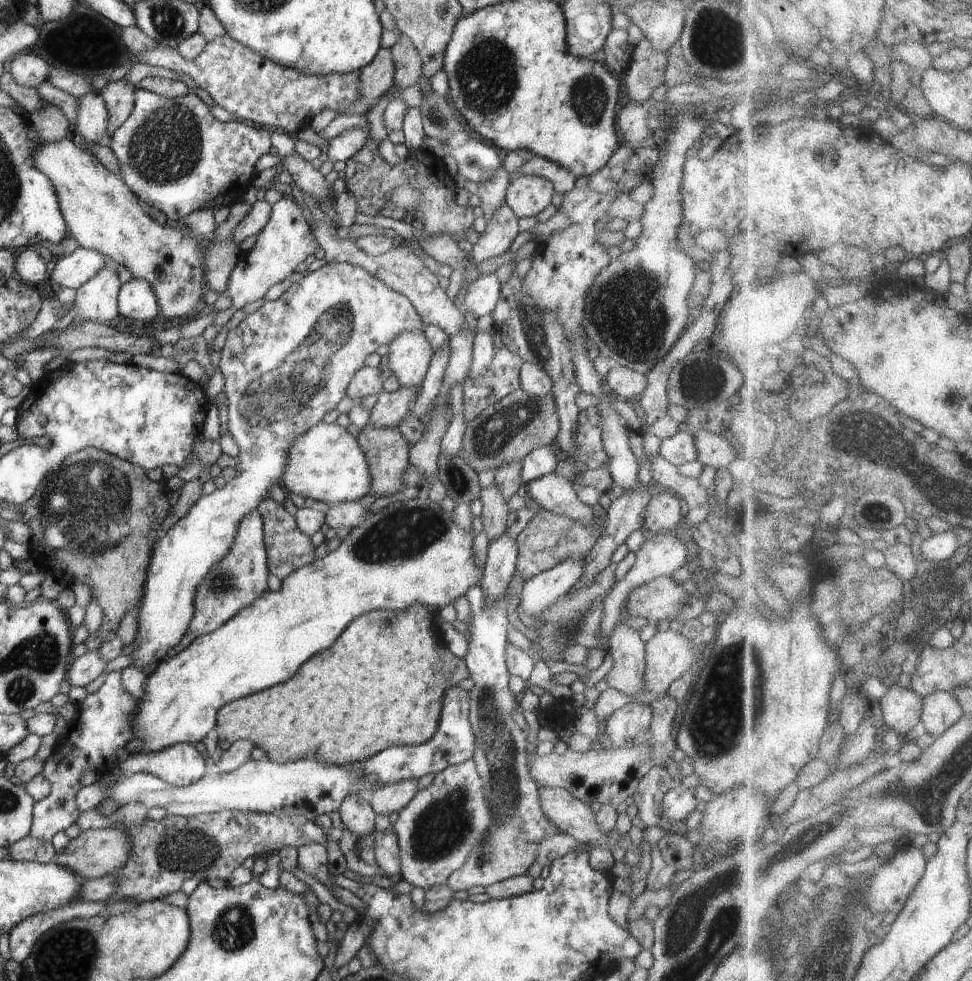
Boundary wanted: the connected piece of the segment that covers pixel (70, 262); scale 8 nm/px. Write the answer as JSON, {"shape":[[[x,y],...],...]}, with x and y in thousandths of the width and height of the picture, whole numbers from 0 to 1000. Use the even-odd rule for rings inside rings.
{"shape":[[[78,253],[71,261],[62,261],[50,279],[56,294],[82,294],[88,285],[99,281],[101,275],[110,273],[109,263],[99,255]]]}

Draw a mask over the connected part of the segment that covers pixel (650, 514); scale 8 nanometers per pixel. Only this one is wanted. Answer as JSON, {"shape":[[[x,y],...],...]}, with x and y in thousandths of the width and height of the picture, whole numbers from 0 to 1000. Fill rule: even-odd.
{"shape":[[[690,501],[673,502],[665,516],[662,541],[668,545],[689,542],[702,527],[697,505]]]}

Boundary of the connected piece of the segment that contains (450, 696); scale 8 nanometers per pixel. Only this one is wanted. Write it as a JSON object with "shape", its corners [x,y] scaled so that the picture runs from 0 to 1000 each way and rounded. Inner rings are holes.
{"shape":[[[465,699],[457,705],[457,716],[455,716],[455,728],[453,728],[453,735],[451,736],[451,742],[447,746],[447,750],[440,756],[433,759],[405,759],[397,765],[391,766],[389,769],[382,771],[379,775],[376,775],[371,779],[365,780],[369,782],[379,793],[383,791],[389,799],[407,798],[413,795],[430,795],[438,789],[451,789],[455,787],[461,781],[473,779],[478,775],[487,773],[489,751],[486,738],[483,733],[483,722],[484,722],[484,703],[476,701],[475,699]]]}

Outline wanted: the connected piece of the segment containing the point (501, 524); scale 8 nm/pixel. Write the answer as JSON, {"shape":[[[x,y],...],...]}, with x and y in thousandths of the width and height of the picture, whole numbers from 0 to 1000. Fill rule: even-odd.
{"shape":[[[502,495],[496,497],[494,504],[497,514],[495,530],[497,540],[501,544],[502,552],[508,552],[510,548],[514,548],[520,542],[523,534],[523,513],[519,510],[516,502],[512,495]]]}

